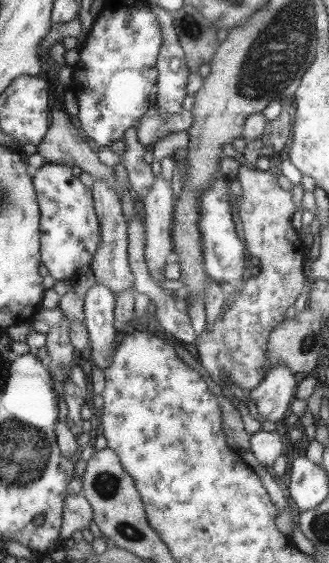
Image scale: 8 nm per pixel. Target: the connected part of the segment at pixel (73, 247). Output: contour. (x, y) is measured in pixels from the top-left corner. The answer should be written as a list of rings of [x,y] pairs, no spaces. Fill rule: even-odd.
[[[46,163],[45,166],[43,166],[41,169],[39,169],[37,171],[37,173],[35,174],[35,185],[36,185],[36,190],[38,191],[39,197],[40,197],[40,206],[42,208],[42,212],[43,212],[43,220],[42,220],[42,224],[43,224],[43,231],[42,231],[42,261],[44,262],[45,267],[47,267],[49,269],[49,274],[51,276],[53,276],[53,278],[55,278],[55,280],[63,280],[63,279],[67,279],[69,278],[69,280],[76,280],[79,276],[79,270],[81,270],[81,268],[83,268],[83,264],[85,264],[85,266],[87,266],[87,264],[89,264],[89,262],[91,262],[91,256],[94,256],[94,260],[95,260],[95,255],[97,250],[100,250],[100,246],[101,246],[101,242],[102,242],[102,225],[100,222],[100,218],[98,216],[95,216],[95,211],[93,210],[93,196],[91,196],[91,192],[89,192],[89,190],[87,190],[87,188],[85,188],[85,186],[83,186],[83,184],[81,184],[81,182],[79,182],[79,178],[77,178],[77,176],[73,176],[73,174],[71,174],[71,167],[69,166],[59,166],[59,164],[50,164],[50,163]]]

